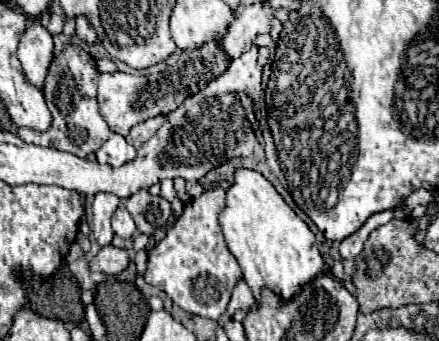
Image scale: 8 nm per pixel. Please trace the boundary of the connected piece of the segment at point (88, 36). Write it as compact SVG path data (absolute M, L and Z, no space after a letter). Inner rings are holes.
M78 16L78 18L76 18L76 34L78 34L78 38L80 38L82 42L86 42L86 44L96 44L96 42L98 42L94 28L90 26L90 22L88 22L84 16Z

